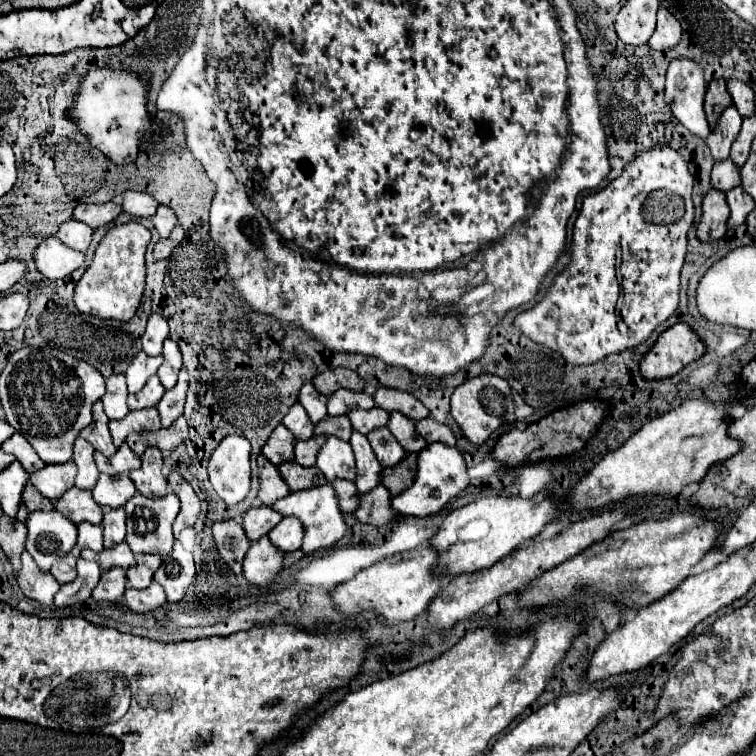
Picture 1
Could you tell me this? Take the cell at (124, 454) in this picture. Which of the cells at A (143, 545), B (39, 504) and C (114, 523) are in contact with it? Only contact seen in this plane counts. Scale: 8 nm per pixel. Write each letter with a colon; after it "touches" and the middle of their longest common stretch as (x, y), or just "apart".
A: apart
B: apart
C: apart

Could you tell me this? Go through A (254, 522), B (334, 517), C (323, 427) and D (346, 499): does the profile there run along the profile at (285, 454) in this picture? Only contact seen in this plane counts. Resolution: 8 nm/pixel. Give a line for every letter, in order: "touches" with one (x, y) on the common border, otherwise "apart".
A: apart
B: apart
C: apart
D: apart

